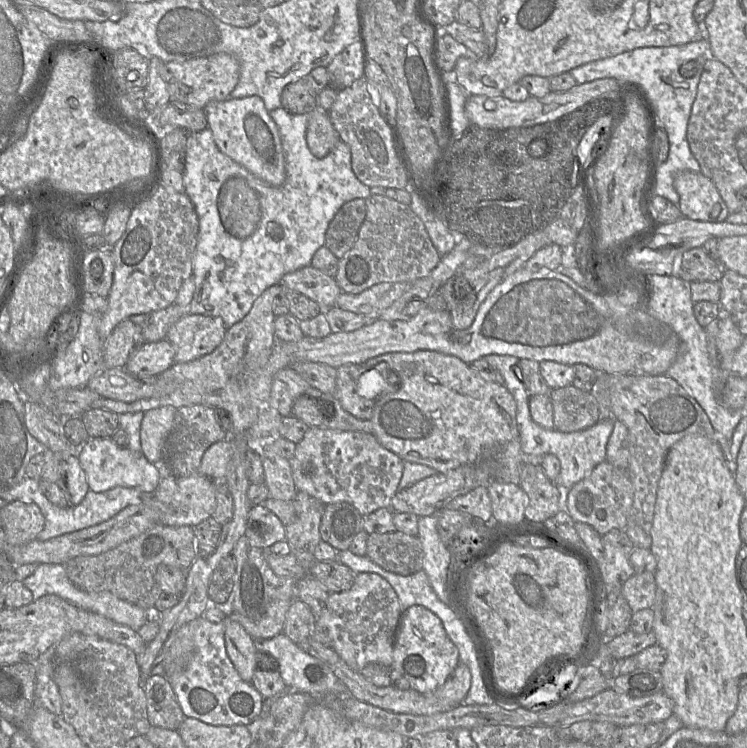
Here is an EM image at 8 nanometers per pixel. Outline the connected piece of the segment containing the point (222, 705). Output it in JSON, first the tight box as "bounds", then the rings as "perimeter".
{"bounds":[167,616,263,726],"perimeter":[[[203,616],[188,622],[194,641],[193,657],[185,670],[167,677],[185,716],[214,726],[251,725],[262,712],[263,697],[240,677],[228,657],[224,621],[213,623]]]}

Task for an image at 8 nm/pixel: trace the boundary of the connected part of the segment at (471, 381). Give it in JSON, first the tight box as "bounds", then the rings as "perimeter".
{"bounds":[364,350,528,484],"perimeter":[[[434,350],[414,352],[391,352],[369,359],[364,363],[367,371],[380,363],[388,364],[399,381],[397,388],[387,394],[379,394],[371,422],[372,434],[386,449],[395,453],[405,462],[424,464],[438,472],[447,472],[464,464],[475,462],[490,446],[501,446],[496,454],[498,461],[496,479],[519,484],[520,466],[528,460],[523,453],[516,421],[517,403],[505,385],[486,379],[470,364],[460,358]]]}

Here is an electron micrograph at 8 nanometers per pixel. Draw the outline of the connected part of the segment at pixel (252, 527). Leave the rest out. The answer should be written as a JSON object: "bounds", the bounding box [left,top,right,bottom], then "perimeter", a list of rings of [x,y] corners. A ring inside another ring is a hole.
{"bounds":[244,503,285,550],"perimeter":[[[263,503],[250,507],[244,535],[251,545],[265,550],[274,543],[285,540],[285,533],[279,518]]]}

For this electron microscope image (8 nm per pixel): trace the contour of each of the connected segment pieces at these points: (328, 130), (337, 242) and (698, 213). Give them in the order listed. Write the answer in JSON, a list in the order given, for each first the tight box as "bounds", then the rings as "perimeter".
[{"bounds":[306,106,340,158],"perimeter":[[[319,106],[306,114],[308,115],[307,146],[315,157],[323,158],[340,141],[339,134],[330,120],[329,113]]]},{"bounds":[324,198,365,259],"perimeter":[[[356,198],[344,203],[331,220],[324,244],[338,259],[353,247],[365,216],[365,200]]]},{"bounds":[673,171,729,222],"perimeter":[[[701,171],[678,172],[673,186],[679,195],[679,208],[683,217],[705,222],[723,222],[729,215],[727,205],[715,184]]]}]

